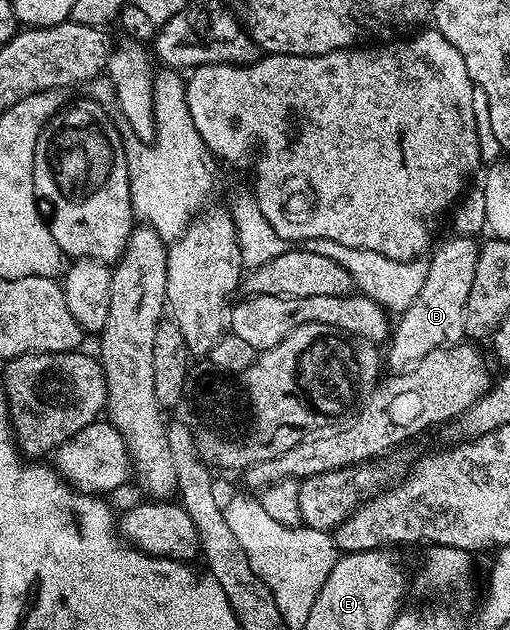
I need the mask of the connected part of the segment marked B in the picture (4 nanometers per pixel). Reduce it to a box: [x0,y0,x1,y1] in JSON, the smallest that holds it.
[386,236,481,371]

